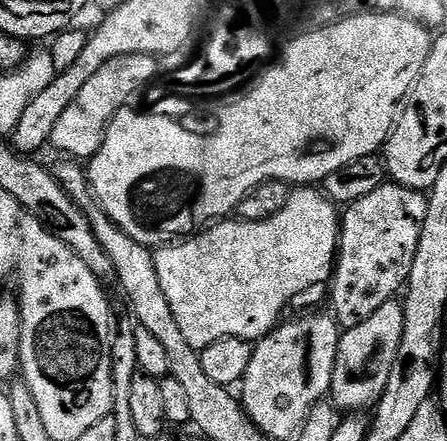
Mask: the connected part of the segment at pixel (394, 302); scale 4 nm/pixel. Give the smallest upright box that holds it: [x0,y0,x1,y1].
[329,298,404,413]

